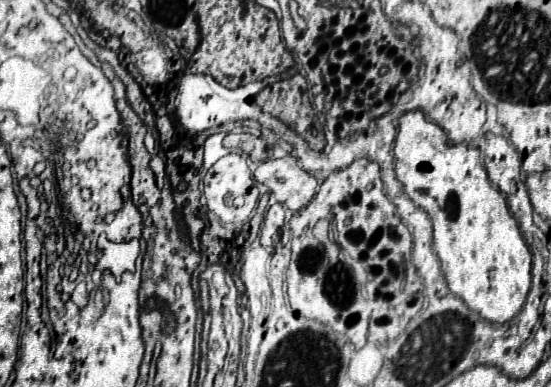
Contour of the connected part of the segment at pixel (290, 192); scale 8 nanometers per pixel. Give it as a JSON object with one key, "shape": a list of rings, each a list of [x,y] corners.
{"shape":[[[294,157],[268,159],[258,165],[254,177],[258,183],[270,189],[270,193],[278,199],[278,203],[284,205],[284,209],[292,213],[306,207],[318,189],[318,181],[300,169]]]}

